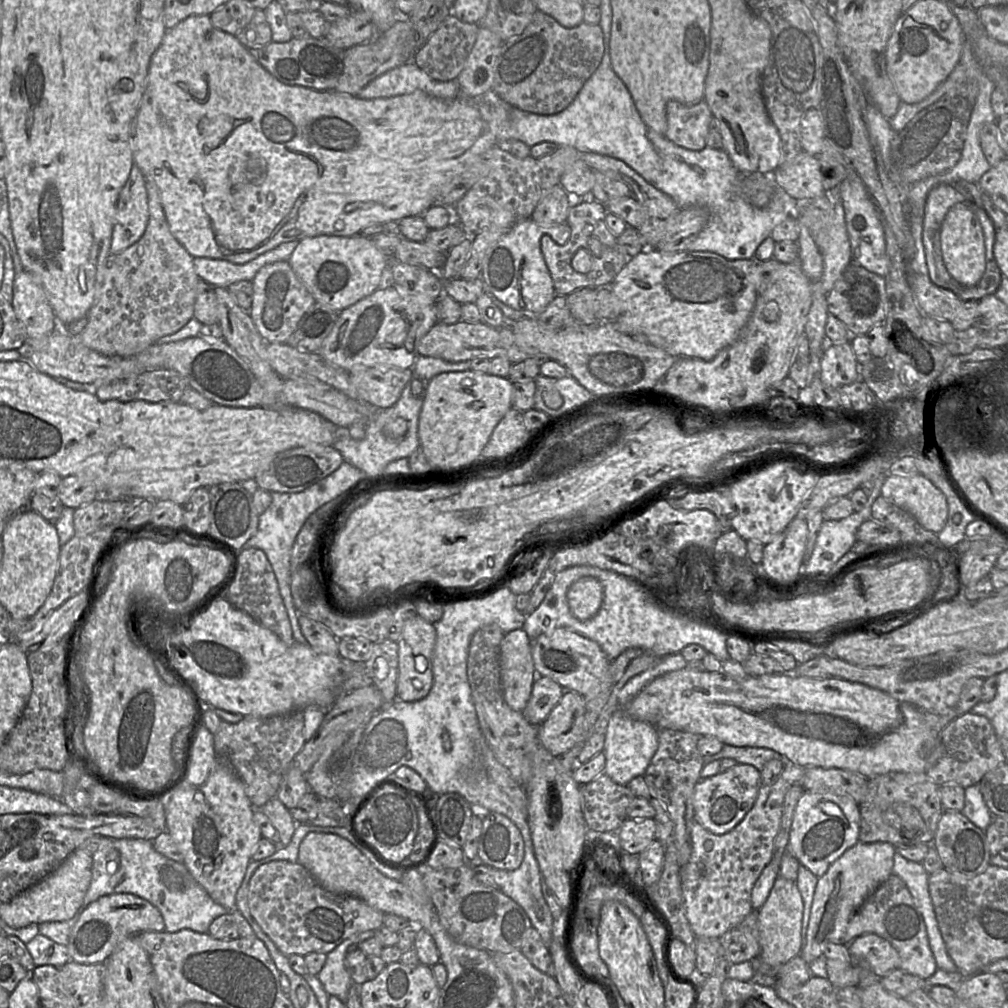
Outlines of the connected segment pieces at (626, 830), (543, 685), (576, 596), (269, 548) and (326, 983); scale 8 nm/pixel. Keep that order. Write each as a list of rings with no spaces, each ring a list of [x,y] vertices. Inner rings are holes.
[[[654,818],[626,819],[617,831],[620,848],[628,854],[639,855],[655,841]]]
[[[537,676],[529,701],[522,711],[532,725],[543,723],[552,709],[558,704],[565,690],[549,677]]]
[[[593,577],[577,580],[567,592],[570,611],[579,620],[592,618],[599,611],[603,598],[603,586]]]
[[[343,462],[333,473],[299,493],[271,493],[270,506],[259,516],[257,533],[250,538],[243,549],[261,549],[267,556],[276,576],[280,594],[287,609],[295,642],[306,644],[298,623],[291,591],[291,550],[295,539],[308,517],[318,508],[347,493],[367,476],[360,469]]]
[[[375,930],[361,932],[346,939],[327,954],[325,964],[317,974],[317,978],[327,994],[345,1001],[350,989],[355,986],[360,986],[352,982],[345,968],[345,957],[351,945],[360,944],[368,938],[374,937],[374,935]]]

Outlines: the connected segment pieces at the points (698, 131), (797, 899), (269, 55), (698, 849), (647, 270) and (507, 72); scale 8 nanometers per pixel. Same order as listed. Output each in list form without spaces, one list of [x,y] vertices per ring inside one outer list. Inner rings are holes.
[[[669,101],[666,105],[666,119],[667,130],[664,136],[668,140],[692,151],[706,148],[713,117],[704,101],[693,105]]]
[[[778,876],[765,903],[758,909],[759,957],[762,965],[786,964],[799,955],[804,942],[802,926],[804,904],[795,882]]]
[[[325,37],[292,38],[283,43],[271,41],[266,45],[249,50],[258,63],[271,75],[291,86],[330,90],[335,87],[343,72],[345,49],[334,47]]]
[[[786,762],[784,770],[773,784],[760,786],[753,807],[743,820],[723,835],[710,833],[697,822],[691,824],[689,835],[692,854],[688,863],[680,868],[680,882],[686,917],[696,939],[721,938],[752,912],[751,891],[773,857],[774,841],[781,827],[785,795],[792,785],[800,783],[804,772],[805,768]]]
[[[645,248],[630,258],[610,284],[619,300],[620,313],[611,323],[614,328],[633,338],[645,338],[651,345],[676,358],[710,361],[733,344],[746,326],[757,300],[752,273],[757,260],[728,260],[707,251],[663,253]]]
[[[536,11],[521,34],[504,42],[497,59],[492,92],[526,112],[559,113],[571,104],[596,71],[604,53],[604,33],[600,25],[583,22],[567,28],[550,15]]]

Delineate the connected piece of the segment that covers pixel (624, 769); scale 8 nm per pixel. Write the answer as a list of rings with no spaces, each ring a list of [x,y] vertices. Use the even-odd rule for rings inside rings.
[[[620,708],[612,715],[605,731],[602,751],[606,758],[604,774],[615,783],[627,786],[633,778],[644,775],[657,748],[657,728],[630,716],[624,708]]]

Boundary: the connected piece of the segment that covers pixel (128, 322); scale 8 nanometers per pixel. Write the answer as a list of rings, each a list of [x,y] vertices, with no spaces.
[[[146,182],[149,220],[141,238],[117,254],[110,254],[106,266],[99,269],[93,305],[83,331],[77,336],[79,342],[92,351],[103,355],[131,357],[155,344],[164,336],[173,334],[185,326],[194,315],[194,303],[200,283],[194,267],[194,257],[170,232],[156,185]]]

